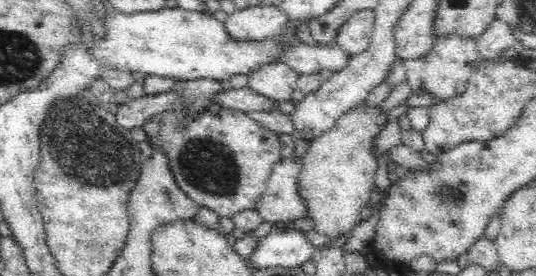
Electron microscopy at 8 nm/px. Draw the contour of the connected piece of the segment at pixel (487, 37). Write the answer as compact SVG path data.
M497 18L476 40L481 60L491 60L502 51L507 51L519 44L511 25Z

